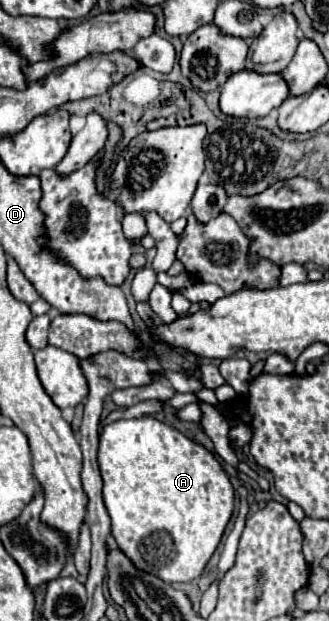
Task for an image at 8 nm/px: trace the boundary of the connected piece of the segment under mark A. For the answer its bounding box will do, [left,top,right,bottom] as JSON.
[99,417,235,583]

